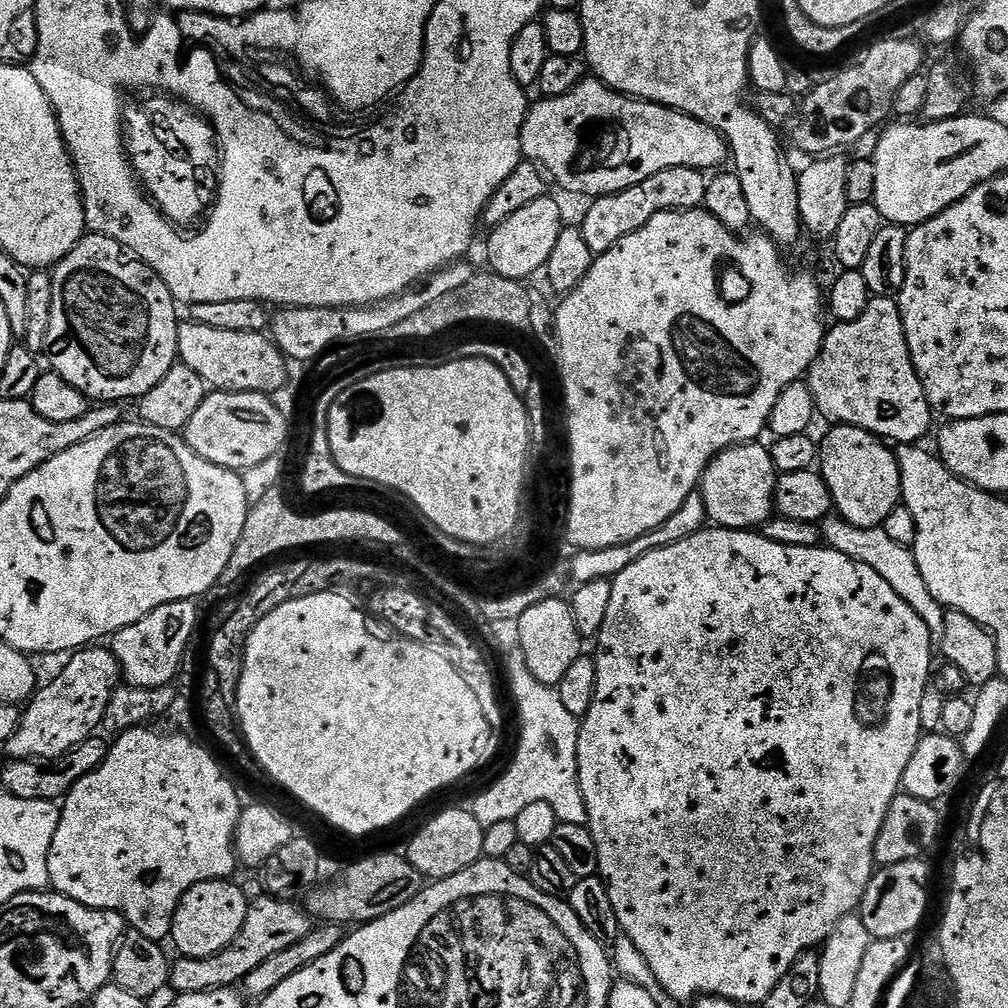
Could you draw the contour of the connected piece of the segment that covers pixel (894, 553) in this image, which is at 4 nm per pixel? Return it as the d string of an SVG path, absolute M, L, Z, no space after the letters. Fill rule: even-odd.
M838 514L828 516L822 521L822 540L827 547L870 566L870 570L874 570L874 574L886 578L886 582L890 582L894 594L898 594L898 598L902 598L910 606L910 610L914 610L914 614L918 614L918 618L922 618L922 622L926 622L933 645L940 645L946 609L943 604L937 602L934 594L930 594L930 589L926 587L926 581L922 578L922 570L918 570L916 554L912 548L898 546L898 542L893 542L887 536L883 526L859 528L853 524L847 524Z

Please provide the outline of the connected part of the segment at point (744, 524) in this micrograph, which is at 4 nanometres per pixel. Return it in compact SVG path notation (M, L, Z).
M763 443L738 444L720 452L708 463L698 491L706 502L708 519L713 525L737 530L756 530L774 515L778 473L771 451Z

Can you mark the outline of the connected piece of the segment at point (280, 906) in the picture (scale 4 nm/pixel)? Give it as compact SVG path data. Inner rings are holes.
M260 894L257 900L253 899L248 906L246 922L242 922L242 930L218 954L207 956L201 960L195 960L189 956L177 959L171 965L168 974L168 983L173 993L185 996L186 994L198 994L209 992L219 988L230 988L239 985L266 958L279 954L286 950L286 946L294 946L294 942L302 942L312 932L314 920L303 907L286 900L275 900L273 896Z

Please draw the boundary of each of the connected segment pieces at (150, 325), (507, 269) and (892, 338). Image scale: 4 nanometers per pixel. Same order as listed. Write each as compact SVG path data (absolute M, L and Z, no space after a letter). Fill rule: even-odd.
M85 234L70 254L55 265L51 273L54 302L50 310L50 326L46 330L43 355L51 371L68 382L74 390L92 402L139 401L178 362L178 305L166 282L143 260L136 259L114 238Z
M545 194L530 206L522 206L515 214L510 214L506 222L491 229L488 235L488 264L495 275L511 280L528 282L528 279L537 272L543 273L548 264L550 253L558 243L558 234L566 227L564 212L556 200L551 200L551 195Z
M872 296L861 316L845 324L833 323L824 333L824 345L820 347L818 358L806 373L806 383L816 403L817 413L821 417L825 416L829 425L858 426L896 446L916 445L920 438L933 431L934 413L926 398L926 390L914 370L902 326L900 306L893 297Z

